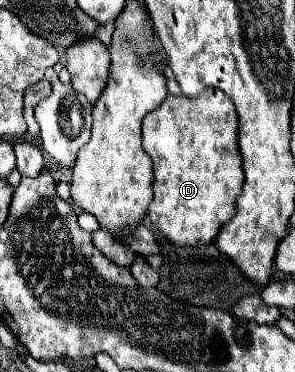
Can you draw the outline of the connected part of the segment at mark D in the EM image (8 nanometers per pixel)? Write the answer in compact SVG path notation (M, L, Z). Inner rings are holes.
M206 89L202 91L198 97L194 99L188 99L188 97L174 97L174 95L168 95L166 101L156 107L154 111L150 111L146 117L144 117L144 123L142 123L142 145L146 149L146 153L152 157L154 161L154 199L148 207L148 217L152 221L152 225L156 225L156 229L176 247L202 247L202 245L208 245L216 239L220 227L230 219L234 217L234 201L238 199L238 193L242 193L242 159L240 159L240 153L238 153L238 143L236 143L236 135L238 135L238 117L236 117L236 111L234 111L234 105L232 101L218 89Z

